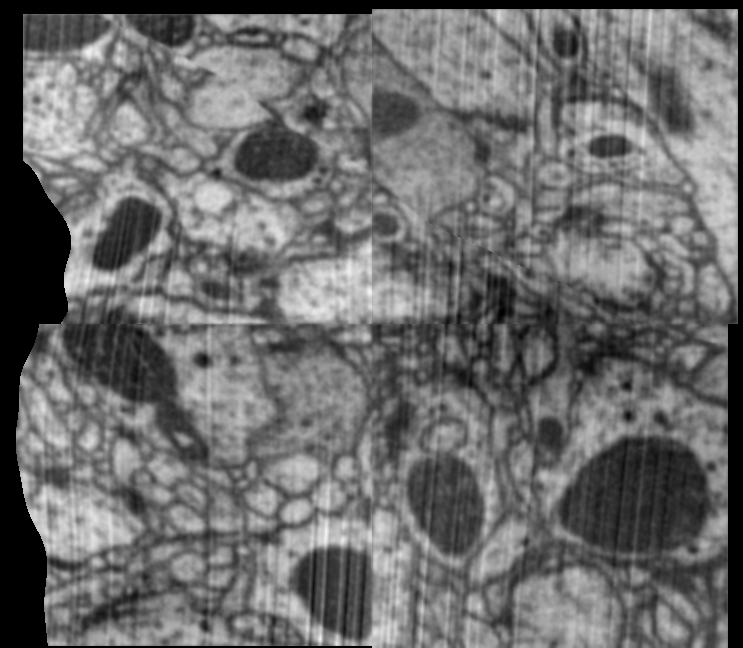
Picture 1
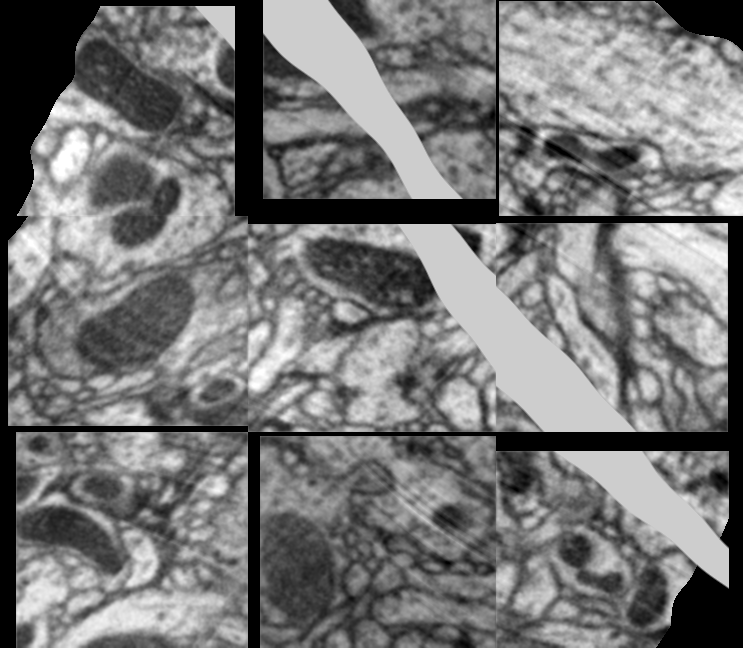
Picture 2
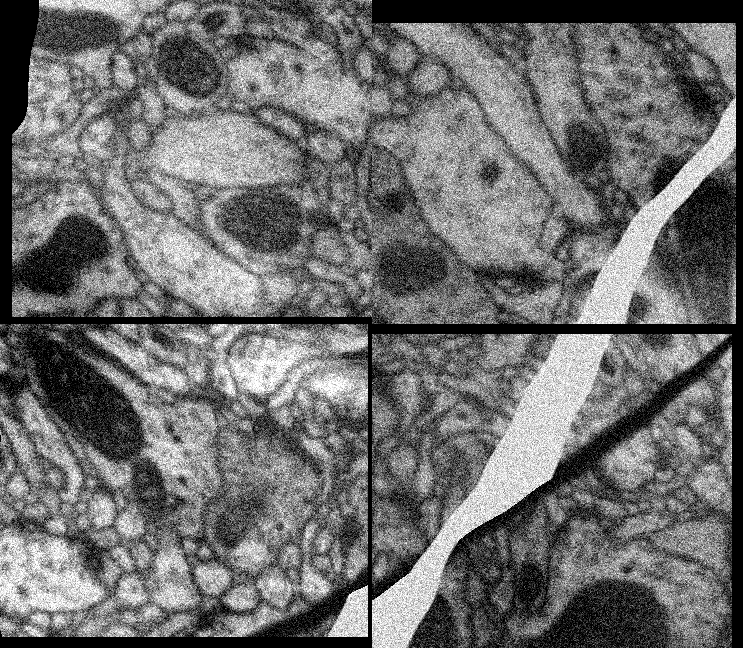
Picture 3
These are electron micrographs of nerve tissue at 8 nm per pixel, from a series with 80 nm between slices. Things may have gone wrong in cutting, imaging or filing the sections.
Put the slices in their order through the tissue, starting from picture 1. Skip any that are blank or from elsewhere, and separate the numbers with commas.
1, 3, 2

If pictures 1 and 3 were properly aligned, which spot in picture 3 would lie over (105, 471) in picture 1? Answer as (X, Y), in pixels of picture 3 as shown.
(74, 530)

